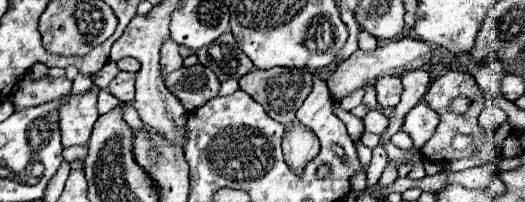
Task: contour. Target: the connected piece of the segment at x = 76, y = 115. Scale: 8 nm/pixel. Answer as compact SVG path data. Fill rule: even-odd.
M92 86L88 92L80 96L68 96L62 100L58 108L60 116L60 134L62 134L62 146L86 146L88 138L92 134L94 122L98 120L98 88Z

